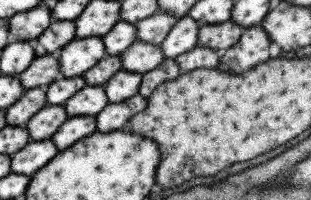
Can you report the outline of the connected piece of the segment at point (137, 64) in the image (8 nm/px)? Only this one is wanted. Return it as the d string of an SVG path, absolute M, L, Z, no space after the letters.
M134 41L119 55L121 69L124 71L143 74L158 67L164 59L160 45L144 44Z

